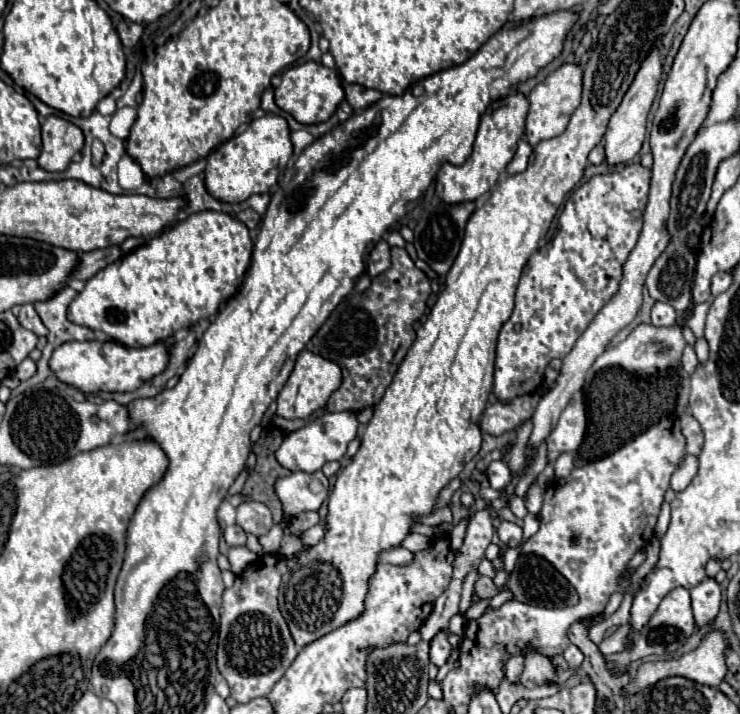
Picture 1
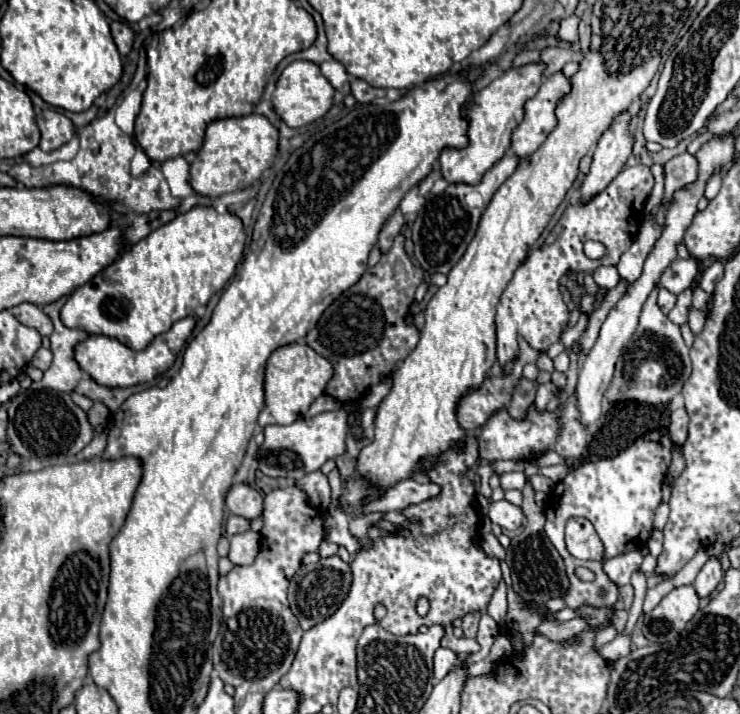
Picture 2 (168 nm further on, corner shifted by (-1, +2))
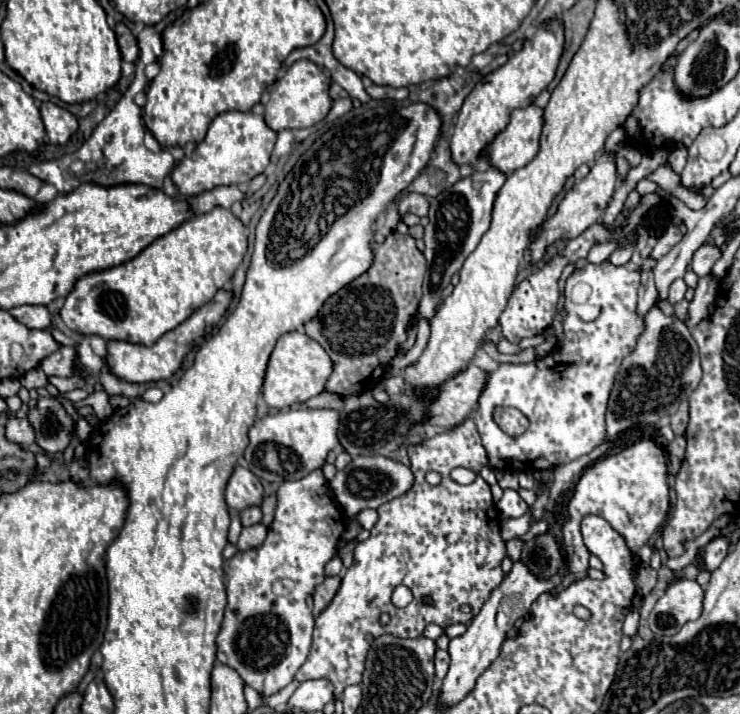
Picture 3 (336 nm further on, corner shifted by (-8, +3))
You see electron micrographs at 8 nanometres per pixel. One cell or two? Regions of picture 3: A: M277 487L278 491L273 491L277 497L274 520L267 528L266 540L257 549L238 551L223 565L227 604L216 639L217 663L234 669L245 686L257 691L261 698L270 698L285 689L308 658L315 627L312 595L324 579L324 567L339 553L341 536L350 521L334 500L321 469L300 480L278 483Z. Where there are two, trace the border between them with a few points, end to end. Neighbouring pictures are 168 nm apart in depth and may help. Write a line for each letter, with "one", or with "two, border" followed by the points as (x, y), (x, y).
A: one

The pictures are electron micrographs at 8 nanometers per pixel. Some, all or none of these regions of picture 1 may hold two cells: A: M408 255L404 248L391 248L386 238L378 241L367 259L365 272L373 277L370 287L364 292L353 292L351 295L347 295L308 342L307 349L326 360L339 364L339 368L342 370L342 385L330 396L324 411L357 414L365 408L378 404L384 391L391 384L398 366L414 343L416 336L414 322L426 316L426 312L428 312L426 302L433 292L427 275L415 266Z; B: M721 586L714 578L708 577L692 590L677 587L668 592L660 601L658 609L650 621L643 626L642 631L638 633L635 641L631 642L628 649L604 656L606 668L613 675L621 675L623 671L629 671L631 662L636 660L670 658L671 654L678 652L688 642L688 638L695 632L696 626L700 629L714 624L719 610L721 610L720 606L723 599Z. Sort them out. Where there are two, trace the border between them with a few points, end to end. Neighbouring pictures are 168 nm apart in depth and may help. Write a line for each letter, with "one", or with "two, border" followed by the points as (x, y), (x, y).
A: two, border (391, 248), (390, 265), (373, 278)
B: two, border (689, 590), (690, 607), (695, 626)

